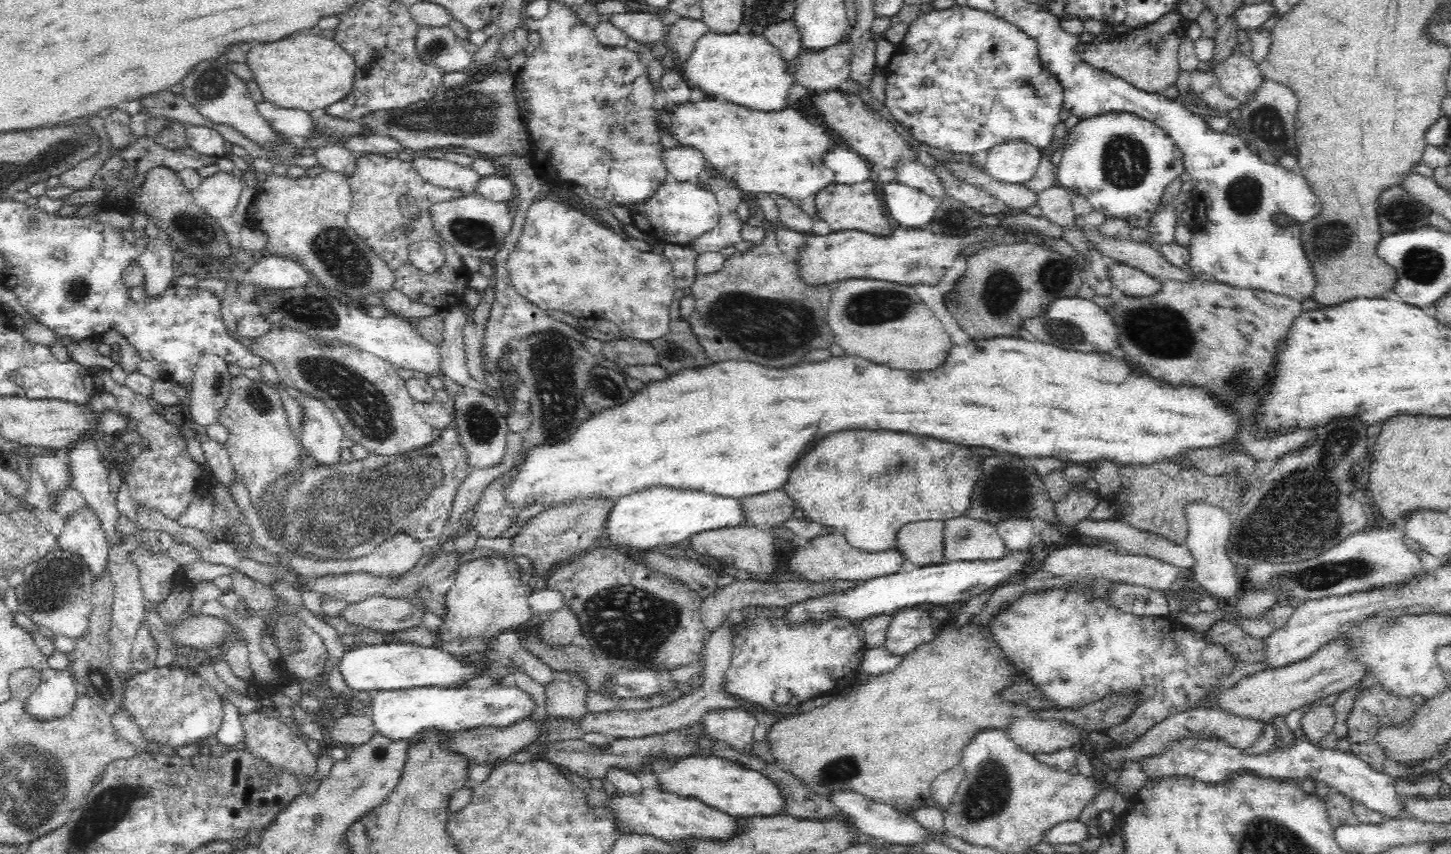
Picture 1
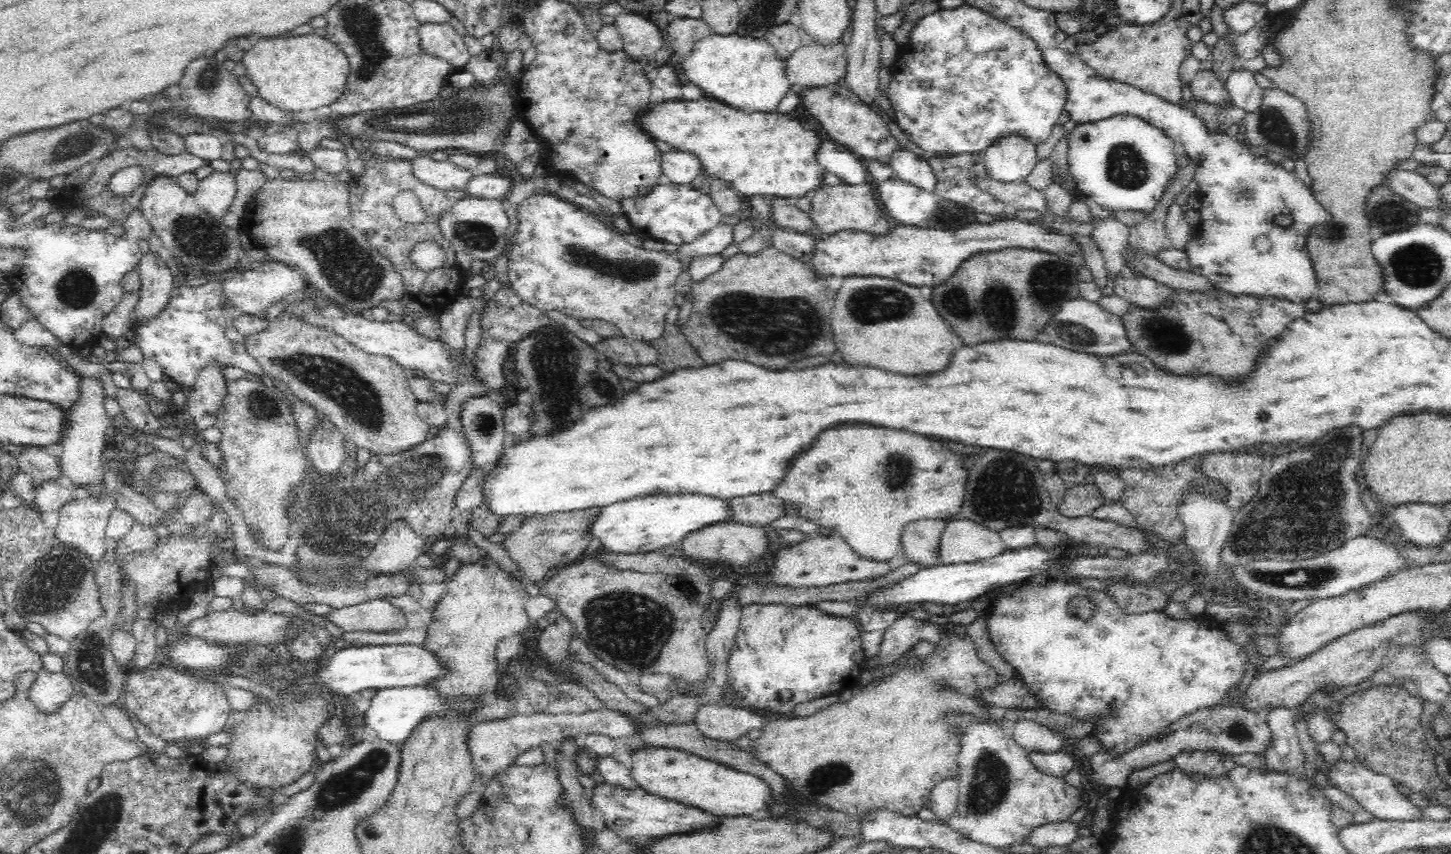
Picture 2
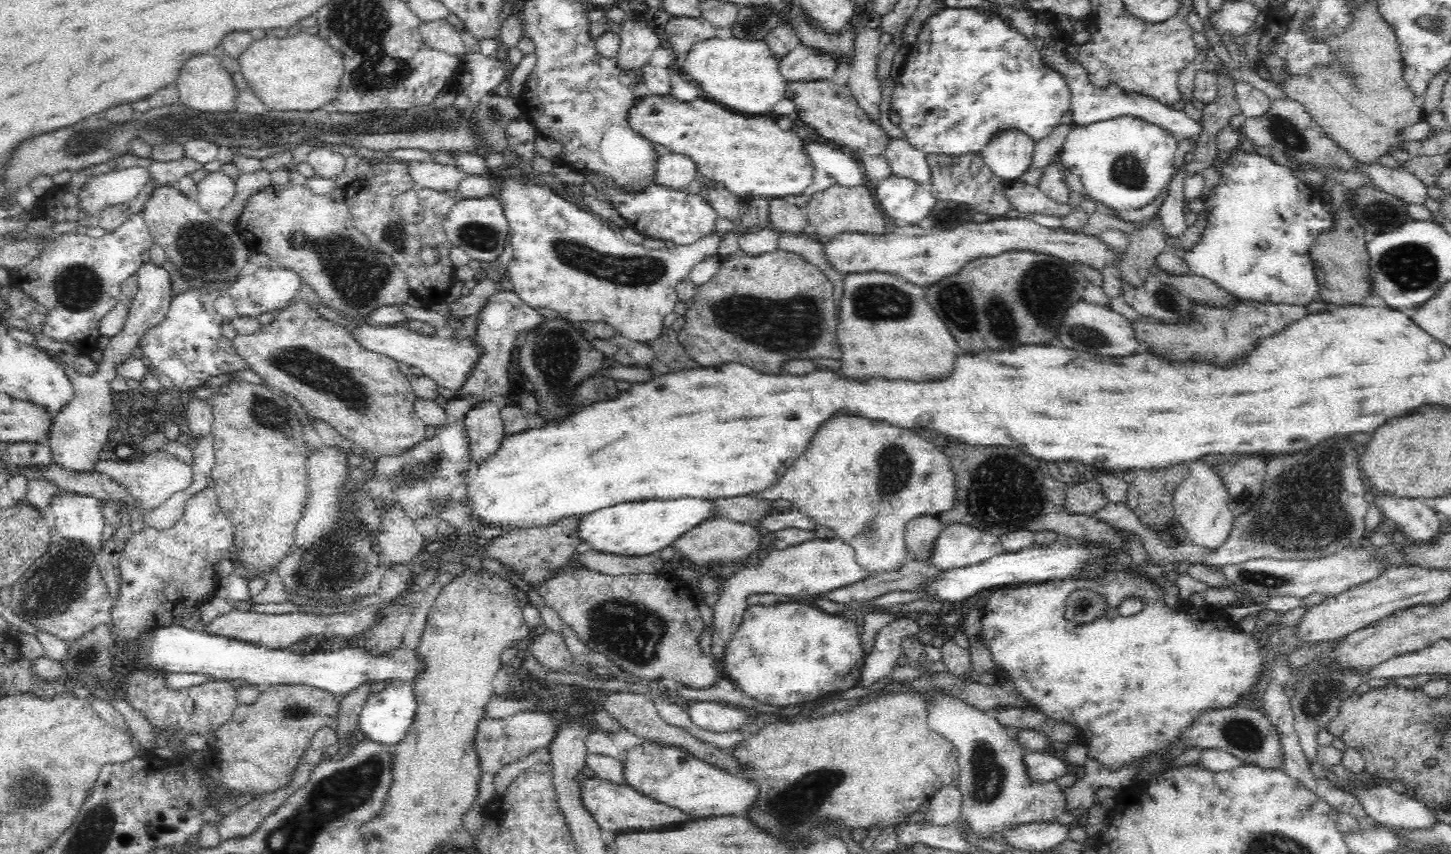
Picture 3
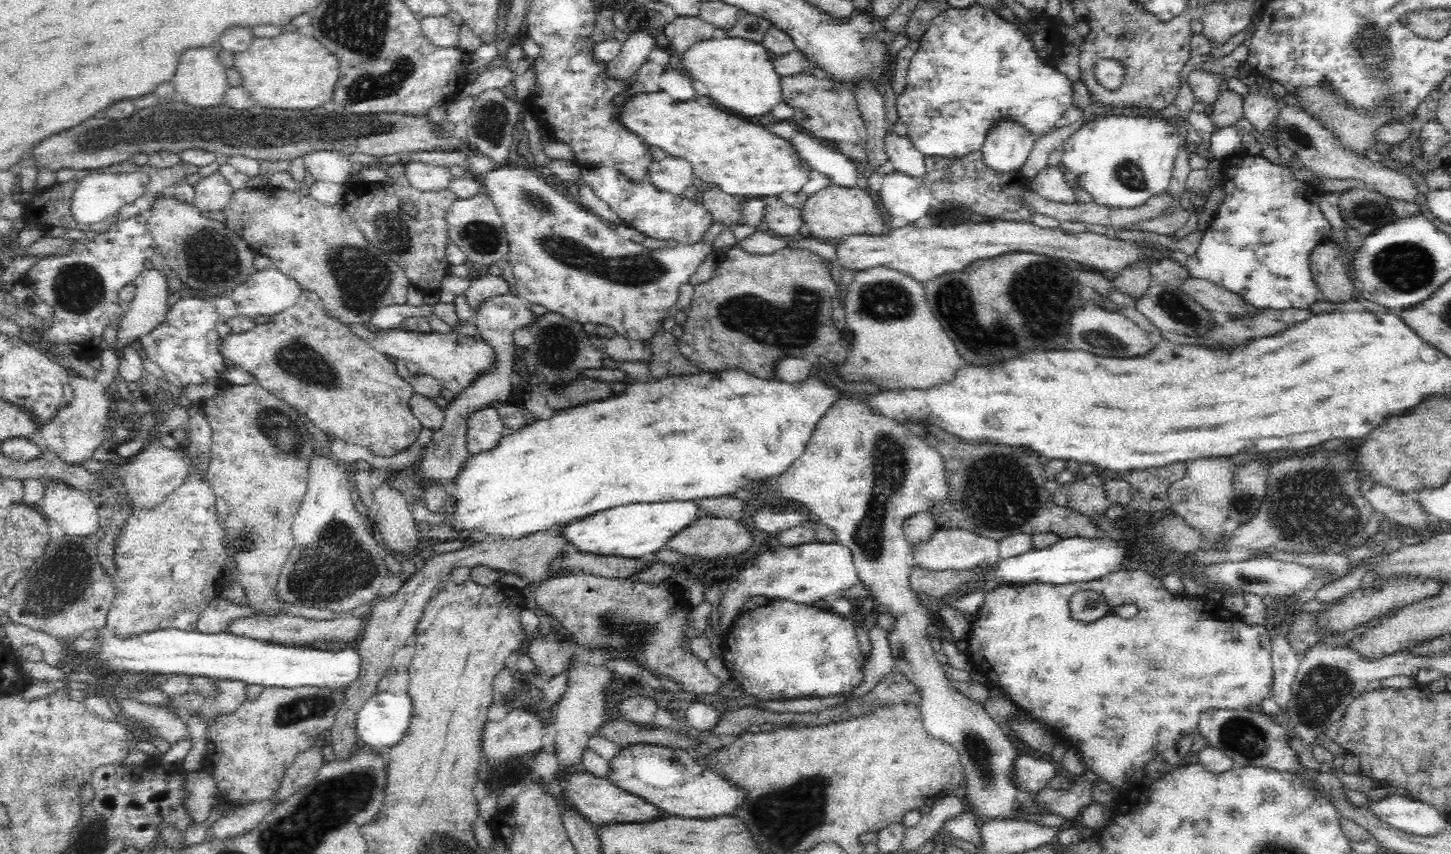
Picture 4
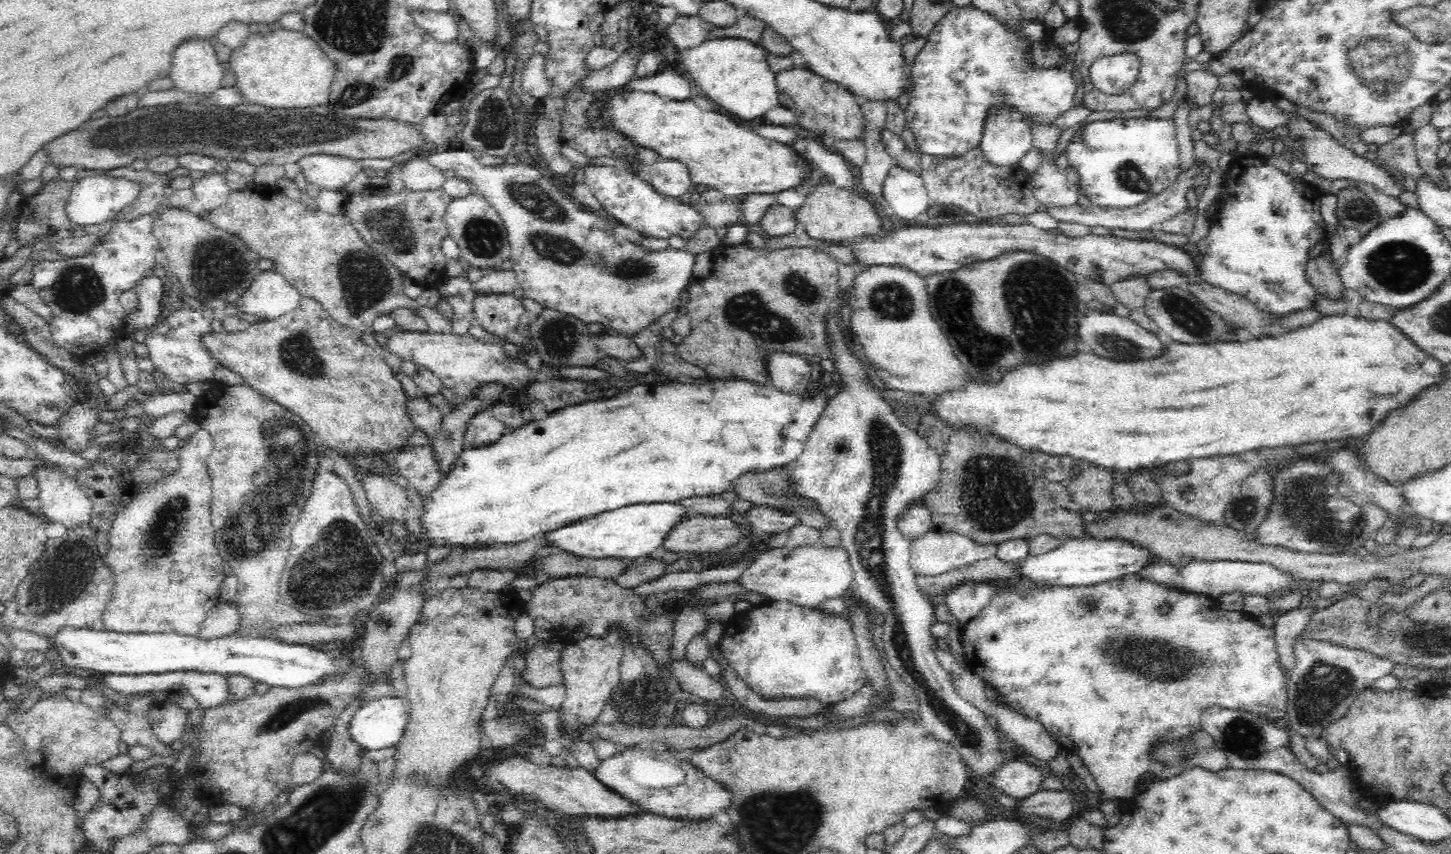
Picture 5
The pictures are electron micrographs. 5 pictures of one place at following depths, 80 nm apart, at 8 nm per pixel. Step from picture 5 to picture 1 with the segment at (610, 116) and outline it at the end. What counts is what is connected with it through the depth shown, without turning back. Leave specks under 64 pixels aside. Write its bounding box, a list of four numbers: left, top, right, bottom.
[658,97,837,202]

